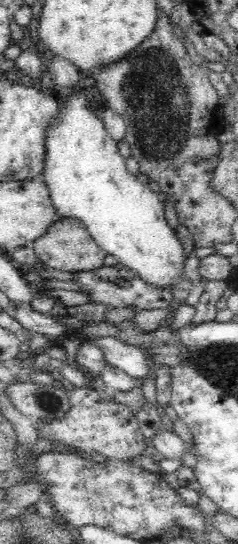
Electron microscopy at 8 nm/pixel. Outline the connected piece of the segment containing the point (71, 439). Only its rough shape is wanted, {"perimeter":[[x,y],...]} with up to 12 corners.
{"perimeter":[[101,392],[68,393],[40,438],[115,461],[143,454],[137,416]]}

